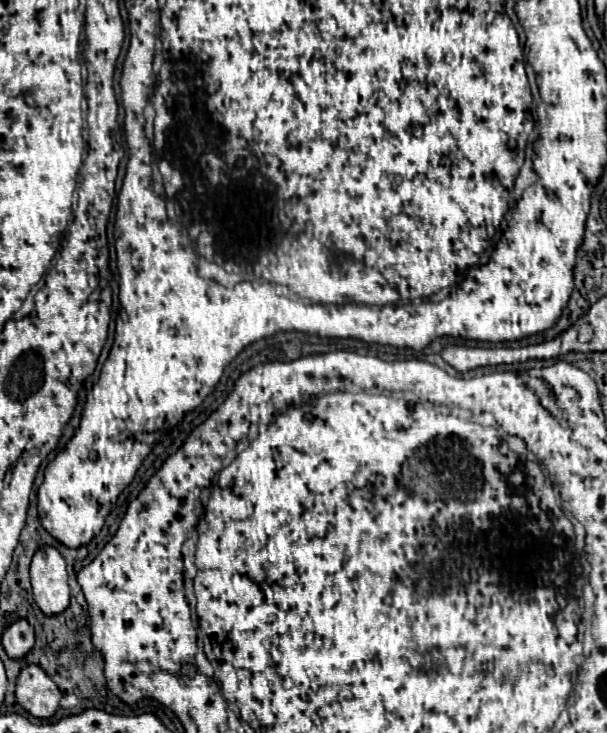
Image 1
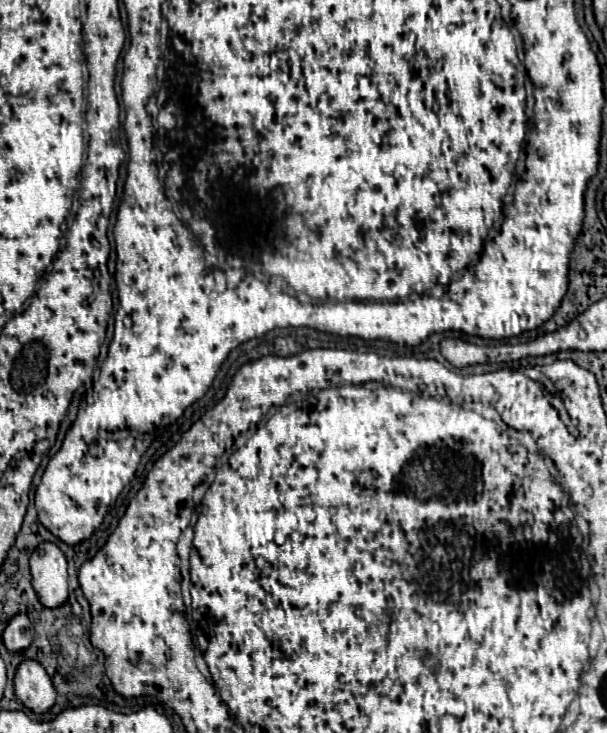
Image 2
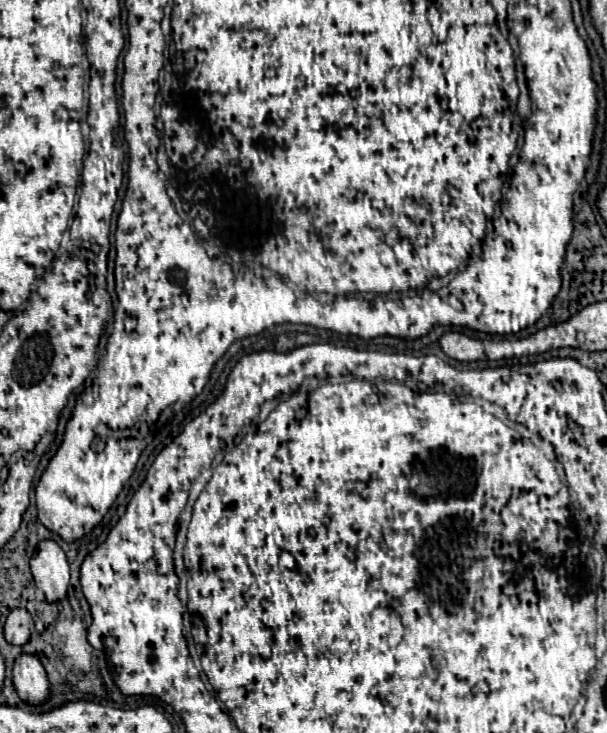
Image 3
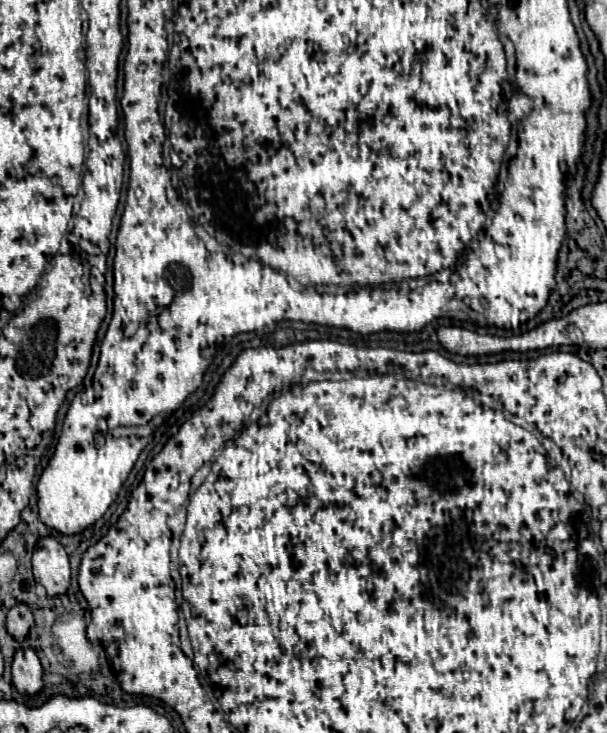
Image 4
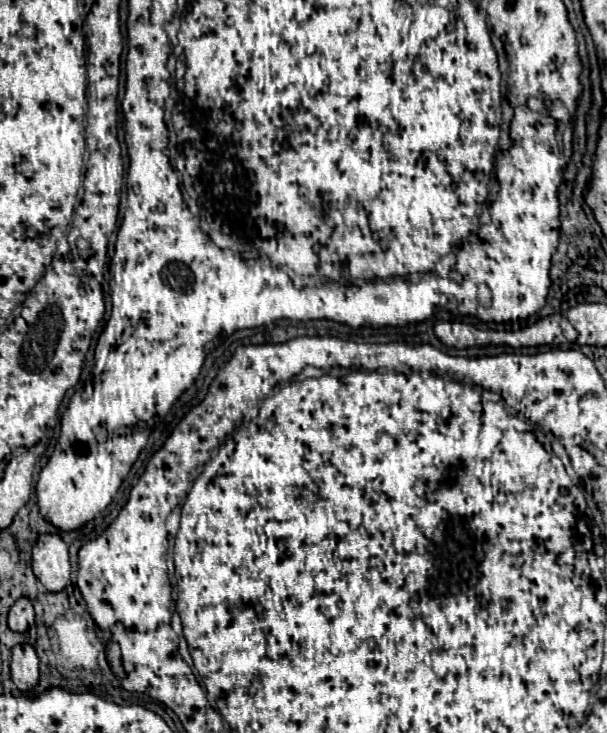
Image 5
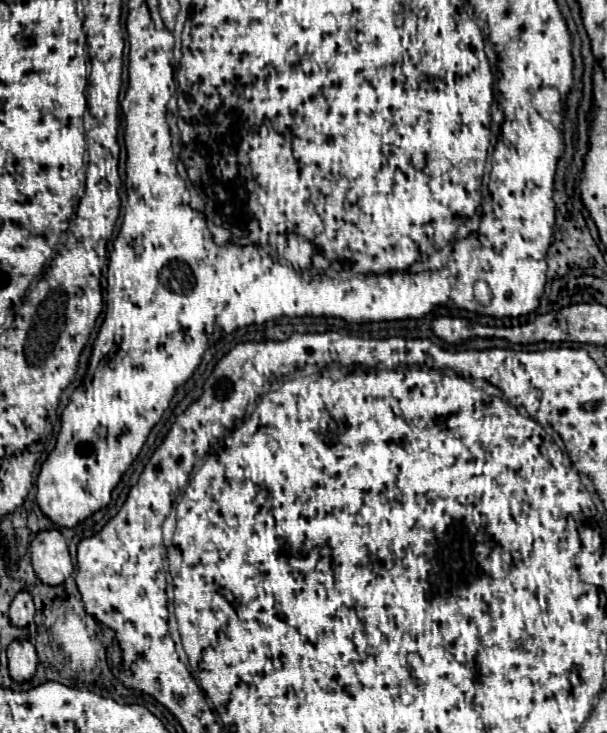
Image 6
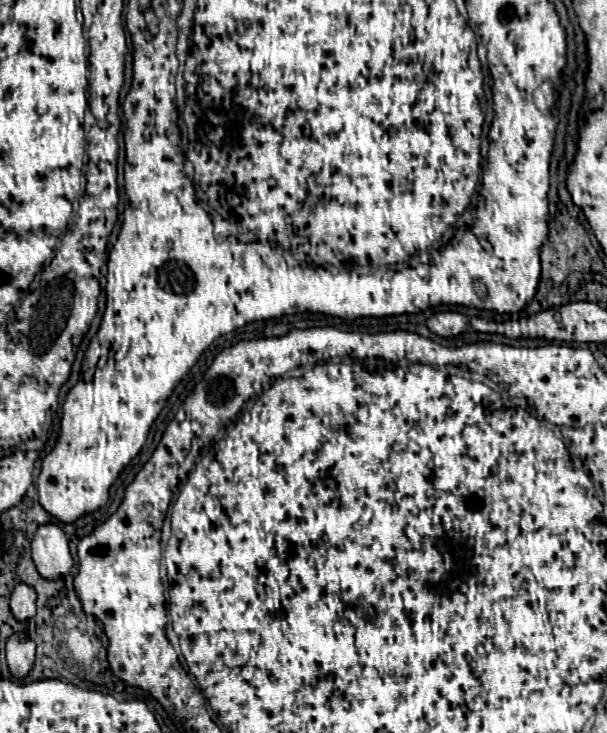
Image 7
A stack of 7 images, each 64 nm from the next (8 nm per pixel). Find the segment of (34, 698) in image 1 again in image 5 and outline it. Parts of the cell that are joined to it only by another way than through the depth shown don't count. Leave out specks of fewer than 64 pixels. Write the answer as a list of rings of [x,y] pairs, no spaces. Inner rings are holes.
[[[24,644],[24,646],[12,648],[10,674],[12,674],[12,682],[18,686],[18,690],[26,692],[38,684],[38,678],[40,678],[38,666],[40,666],[40,662],[38,662],[38,656],[32,646]]]

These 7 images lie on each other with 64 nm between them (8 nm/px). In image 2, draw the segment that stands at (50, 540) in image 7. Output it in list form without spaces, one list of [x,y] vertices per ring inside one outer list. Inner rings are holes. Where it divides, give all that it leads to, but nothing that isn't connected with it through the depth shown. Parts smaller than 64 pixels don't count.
[[[44,542],[34,550],[30,558],[30,572],[38,600],[46,608],[58,608],[68,600],[66,556],[56,544]]]

